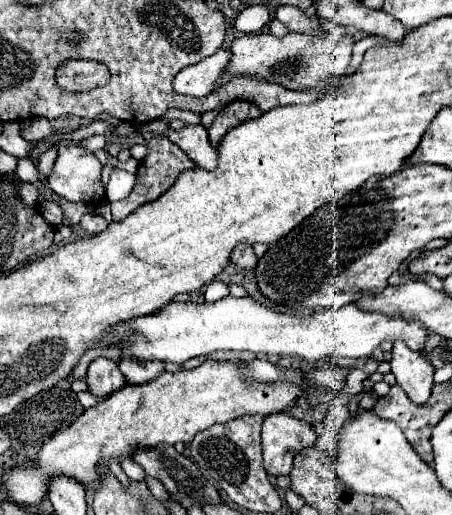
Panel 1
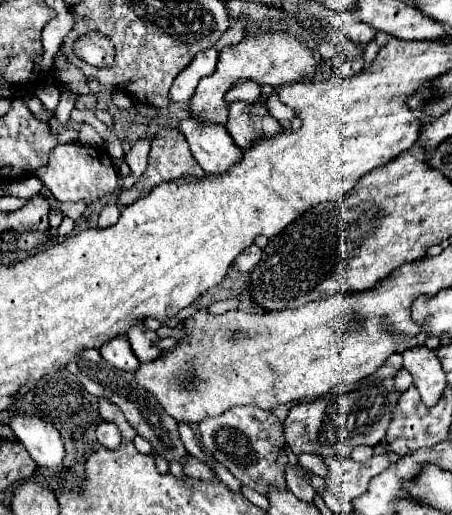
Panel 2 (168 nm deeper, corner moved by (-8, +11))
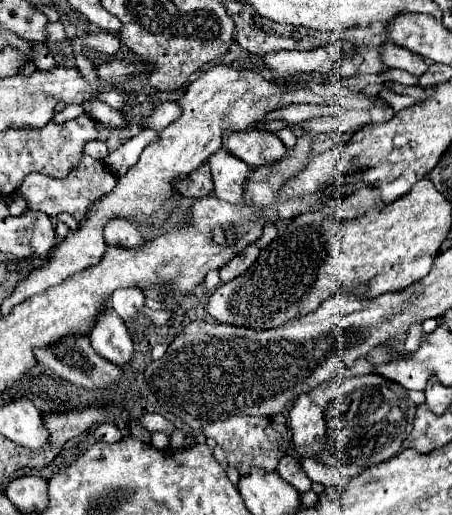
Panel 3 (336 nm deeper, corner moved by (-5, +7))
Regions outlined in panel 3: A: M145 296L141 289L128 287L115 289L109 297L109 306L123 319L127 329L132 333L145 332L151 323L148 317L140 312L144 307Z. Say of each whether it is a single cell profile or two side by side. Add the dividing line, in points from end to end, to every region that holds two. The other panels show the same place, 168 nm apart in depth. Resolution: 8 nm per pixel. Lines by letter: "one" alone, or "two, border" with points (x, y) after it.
A: one

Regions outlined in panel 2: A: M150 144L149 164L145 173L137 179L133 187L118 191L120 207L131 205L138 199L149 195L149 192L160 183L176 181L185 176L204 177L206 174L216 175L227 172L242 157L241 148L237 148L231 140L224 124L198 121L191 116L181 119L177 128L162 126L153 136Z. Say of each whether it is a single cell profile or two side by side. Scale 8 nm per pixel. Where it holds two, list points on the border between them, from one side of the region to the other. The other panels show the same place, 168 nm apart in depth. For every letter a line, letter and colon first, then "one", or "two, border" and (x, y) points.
A: two, border (177, 127), (184, 137), (192, 156), (206, 173)

